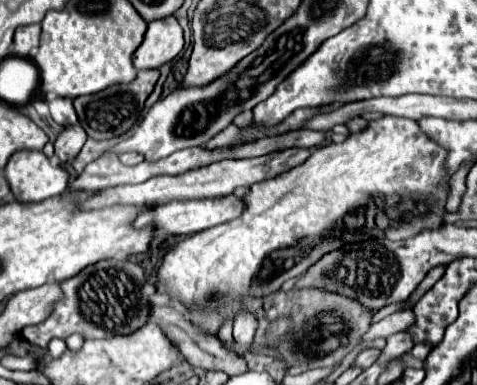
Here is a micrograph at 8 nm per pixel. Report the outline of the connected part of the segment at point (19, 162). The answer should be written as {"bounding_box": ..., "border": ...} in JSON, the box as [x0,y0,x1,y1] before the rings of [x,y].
{"bounding_box":[5,149,69,203],"border":[[[29,149],[11,155],[5,177],[17,201],[31,203],[63,195],[69,183],[69,173],[61,165],[51,165],[43,151]]]}

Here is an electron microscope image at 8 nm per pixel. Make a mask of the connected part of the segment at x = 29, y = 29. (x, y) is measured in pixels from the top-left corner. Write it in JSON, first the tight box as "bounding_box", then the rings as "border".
{"bounding_box":[13,25,41,57],"border":[[[25,25],[15,31],[13,39],[13,55],[27,57],[33,49],[39,47],[41,25]]]}

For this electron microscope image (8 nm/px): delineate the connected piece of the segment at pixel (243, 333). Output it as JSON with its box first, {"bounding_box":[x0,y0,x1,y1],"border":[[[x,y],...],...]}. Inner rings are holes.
{"bounding_box":[233,313,257,345],"border":[[[239,313],[233,323],[233,339],[241,345],[251,345],[257,329],[257,319],[251,313]]]}

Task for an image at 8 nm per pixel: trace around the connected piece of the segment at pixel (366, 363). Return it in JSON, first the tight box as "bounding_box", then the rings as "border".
{"bounding_box":[351,349,379,369],"border":[[[363,349],[359,355],[357,355],[357,359],[353,361],[353,365],[351,367],[361,367],[361,369],[367,369],[367,367],[371,367],[373,363],[375,363],[375,359],[379,357],[379,349]]]}

